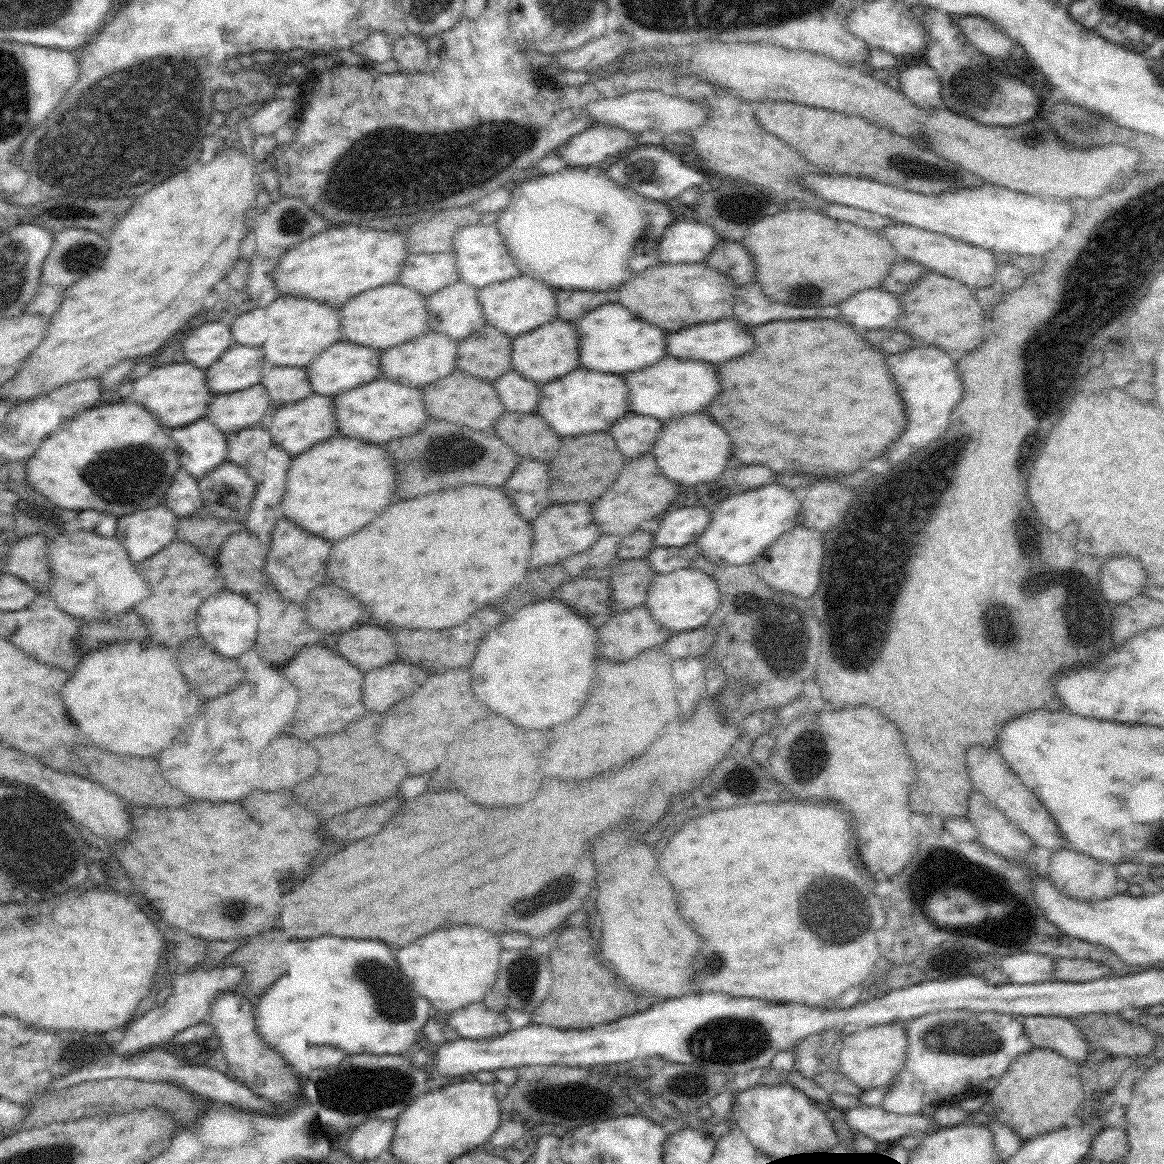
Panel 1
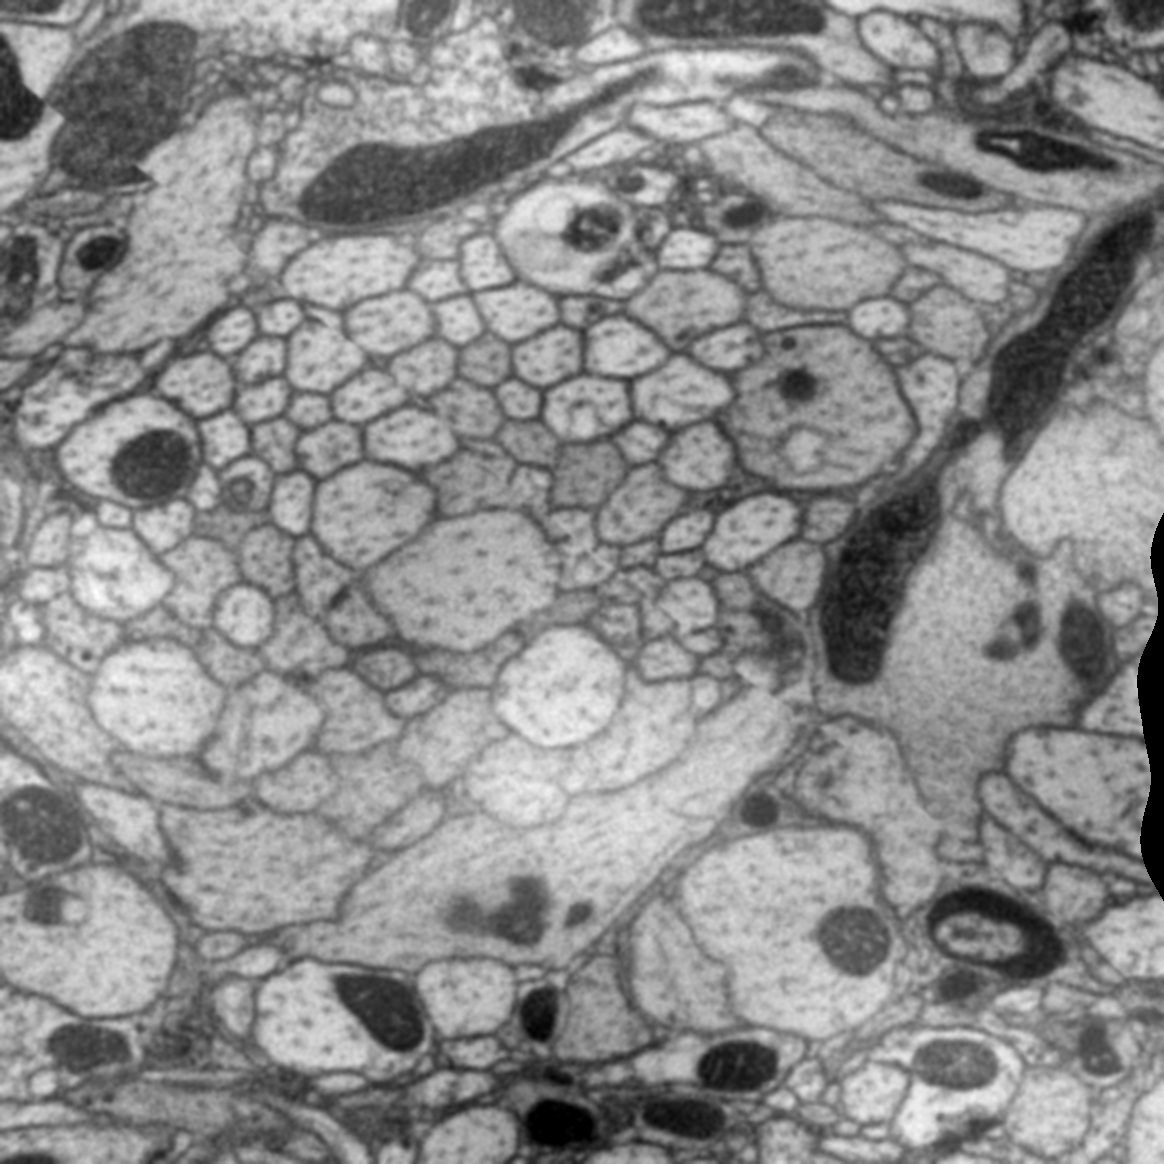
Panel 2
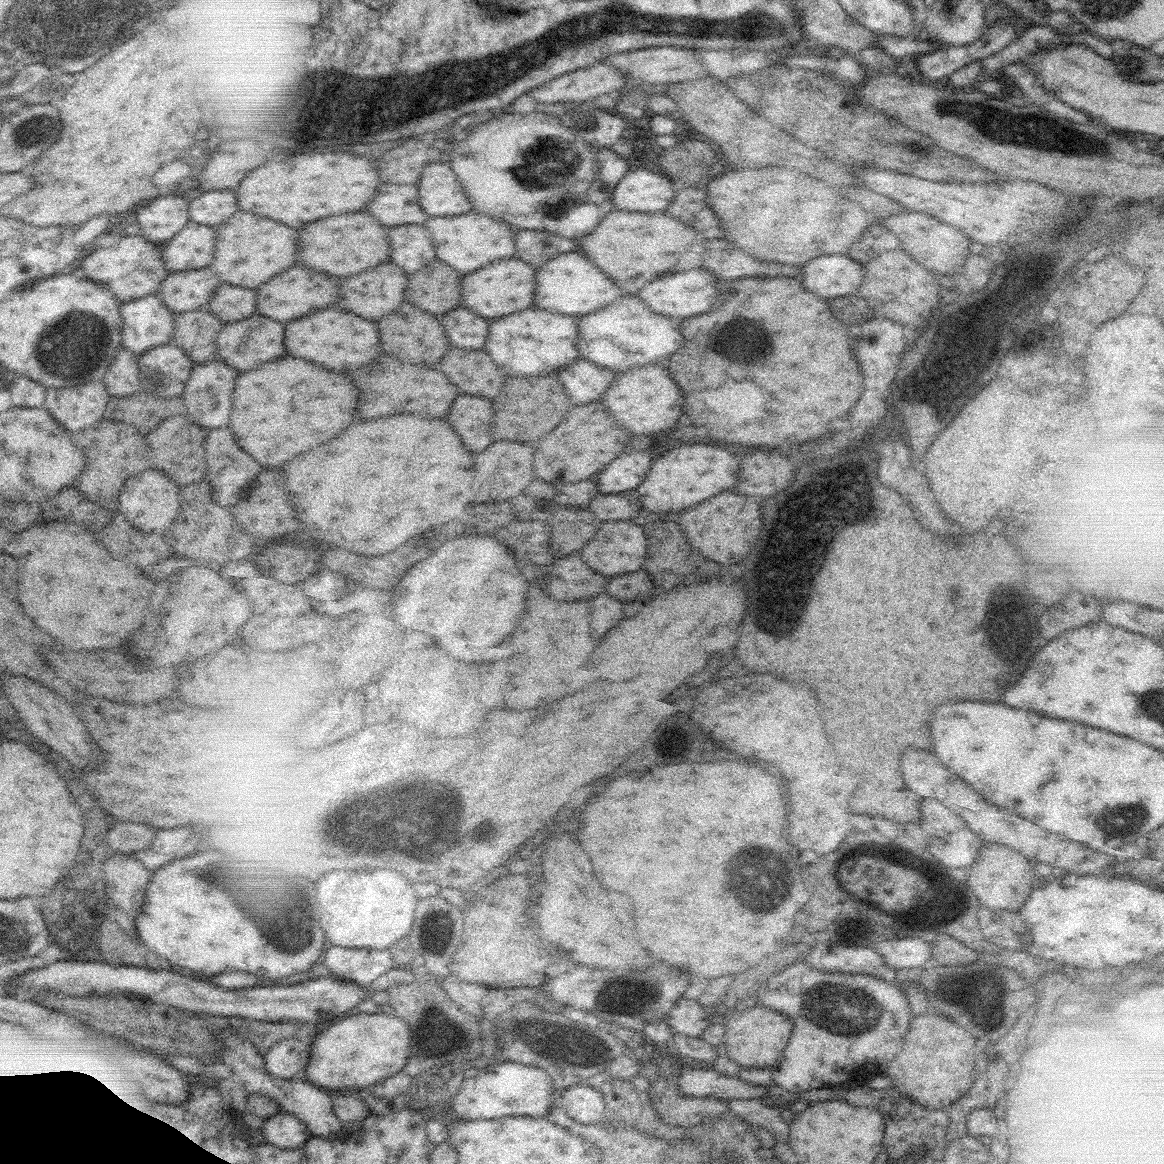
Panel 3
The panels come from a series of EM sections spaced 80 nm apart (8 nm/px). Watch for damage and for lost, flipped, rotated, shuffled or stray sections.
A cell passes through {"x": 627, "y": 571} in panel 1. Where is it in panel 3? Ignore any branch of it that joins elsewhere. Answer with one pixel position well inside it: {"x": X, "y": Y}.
{"x": 571, "y": 528}

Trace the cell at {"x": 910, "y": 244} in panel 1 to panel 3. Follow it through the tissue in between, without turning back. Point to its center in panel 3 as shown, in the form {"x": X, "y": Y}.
{"x": 942, "y": 248}

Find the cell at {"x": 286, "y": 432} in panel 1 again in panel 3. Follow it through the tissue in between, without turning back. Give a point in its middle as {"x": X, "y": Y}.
{"x": 243, "y": 345}

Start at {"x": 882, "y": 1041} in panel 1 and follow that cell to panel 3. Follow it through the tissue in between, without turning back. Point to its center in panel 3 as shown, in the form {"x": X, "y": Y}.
{"x": 756, "y": 1037}

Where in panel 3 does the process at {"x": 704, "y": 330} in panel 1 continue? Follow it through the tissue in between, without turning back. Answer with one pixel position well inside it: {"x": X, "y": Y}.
{"x": 685, "y": 295}

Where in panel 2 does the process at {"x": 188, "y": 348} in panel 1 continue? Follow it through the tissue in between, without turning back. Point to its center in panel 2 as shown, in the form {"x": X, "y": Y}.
{"x": 234, "y": 332}

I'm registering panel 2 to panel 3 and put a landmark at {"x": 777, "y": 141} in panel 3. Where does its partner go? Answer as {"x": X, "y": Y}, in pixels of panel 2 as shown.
{"x": 821, "y": 188}

